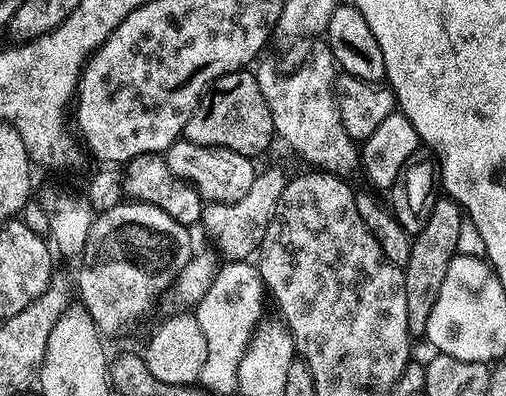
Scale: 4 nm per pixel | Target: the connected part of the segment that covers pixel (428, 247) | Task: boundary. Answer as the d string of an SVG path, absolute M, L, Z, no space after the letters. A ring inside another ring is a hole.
M448 195L437 196L426 227L412 237L410 259L404 264L404 282L406 283L406 319L408 331L413 338L423 338L427 334L427 323L434 303L438 303L438 291L442 291L442 279L446 279L446 267L450 267L452 258L457 256L458 235L462 210Z

